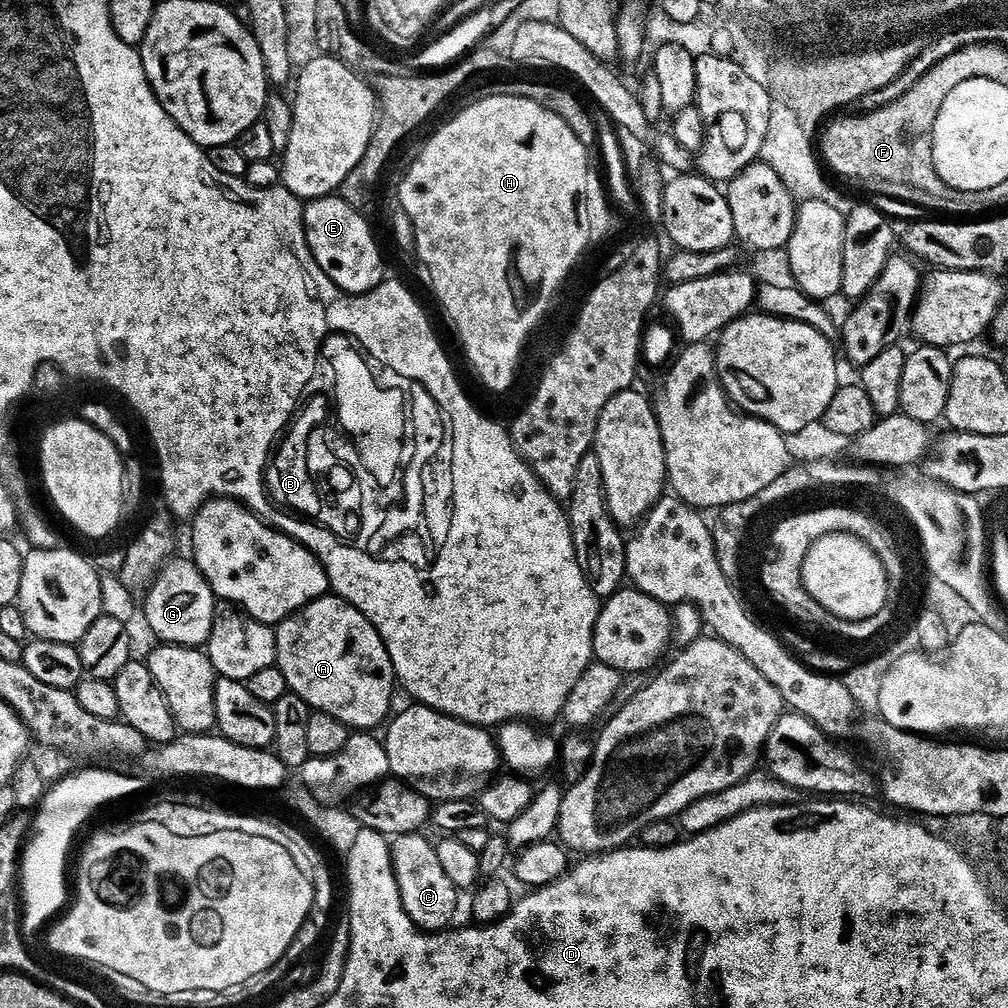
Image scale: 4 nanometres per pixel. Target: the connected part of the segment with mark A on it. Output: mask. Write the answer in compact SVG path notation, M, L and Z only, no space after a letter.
M327 594L318 600L310 601L310 603L301 608L300 611L296 611L292 616L286 617L286 619L275 625L275 629L276 645L278 646L276 668L278 672L284 675L285 682L289 684L287 687L291 689L293 693L301 696L301 698L308 703L312 712L330 714L330 718L338 718L338 722L342 722L349 730L376 730L376 727L378 727L380 723L383 725L385 721L389 719L390 713L388 714L388 711L392 708L392 691L397 691L398 688L396 671L390 662L390 654L386 650L386 646L382 642L378 630L374 630L374 626L370 626L368 619L354 606L350 606L345 600L340 599L340 597L335 594Z

